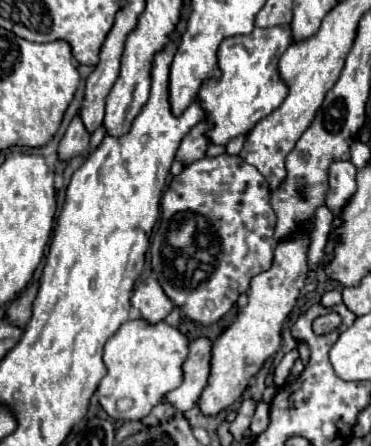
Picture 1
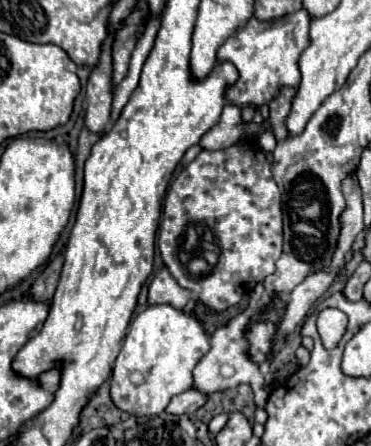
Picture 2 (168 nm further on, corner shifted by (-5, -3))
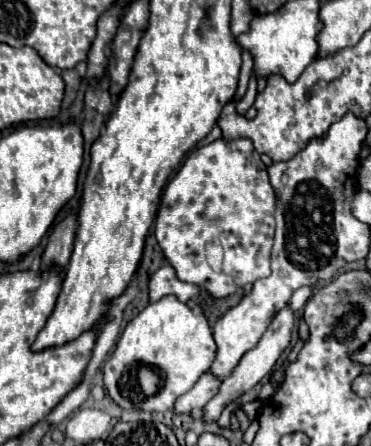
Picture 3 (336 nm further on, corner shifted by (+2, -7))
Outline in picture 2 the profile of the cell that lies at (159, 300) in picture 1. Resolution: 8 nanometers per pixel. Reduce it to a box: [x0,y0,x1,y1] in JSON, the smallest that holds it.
[149,268,191,308]

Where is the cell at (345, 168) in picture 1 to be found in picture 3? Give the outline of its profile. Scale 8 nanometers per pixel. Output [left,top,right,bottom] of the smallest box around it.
[202,304,294,422]

